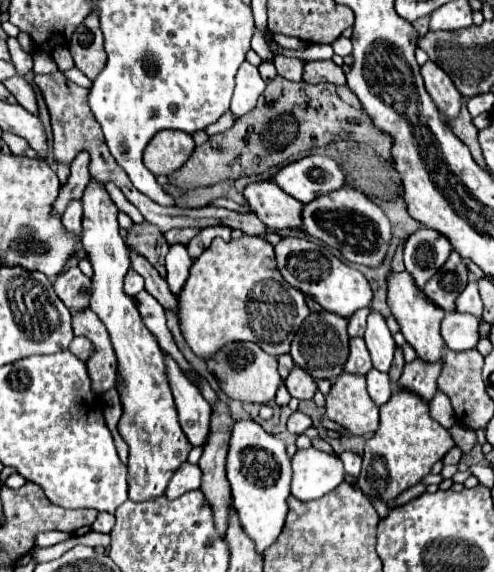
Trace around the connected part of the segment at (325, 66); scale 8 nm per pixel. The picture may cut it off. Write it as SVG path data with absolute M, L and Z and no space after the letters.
M306 61L302 79L308 83L346 85L346 75L342 67L338 67L334 61Z

